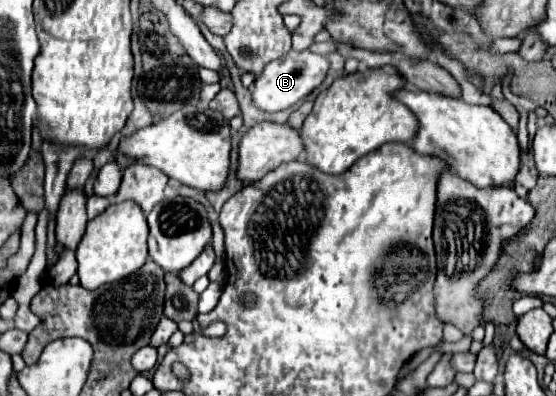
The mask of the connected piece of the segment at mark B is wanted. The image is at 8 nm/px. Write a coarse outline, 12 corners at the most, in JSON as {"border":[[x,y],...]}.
{"border":[[310,50],[270,62],[254,104],[280,112],[322,84],[330,62]]}

